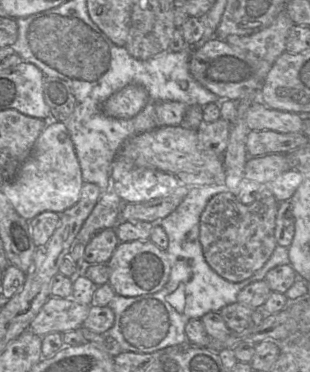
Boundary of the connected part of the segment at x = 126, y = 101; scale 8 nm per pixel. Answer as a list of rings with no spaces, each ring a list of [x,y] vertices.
[[[130,84],[112,94],[101,105],[102,112],[117,119],[130,119],[137,115],[149,102],[147,90]]]

